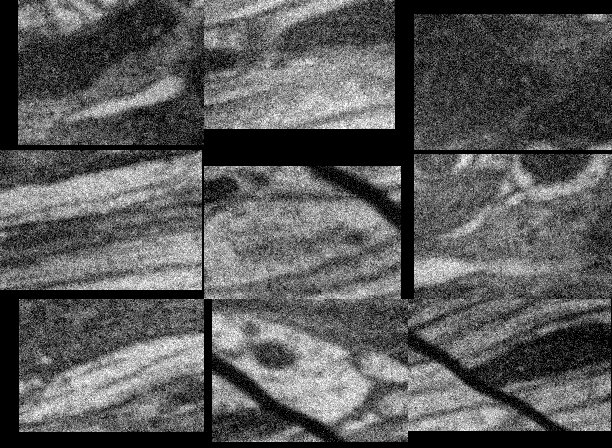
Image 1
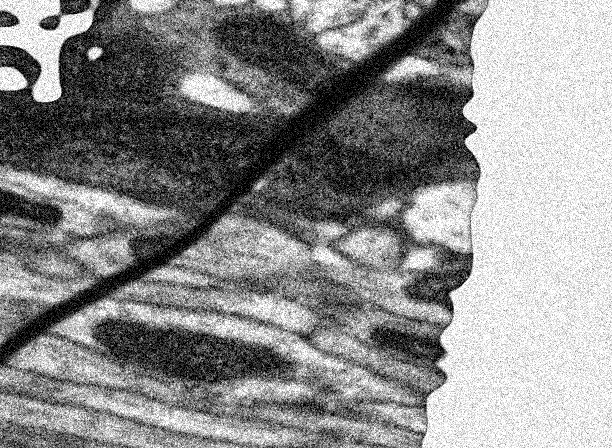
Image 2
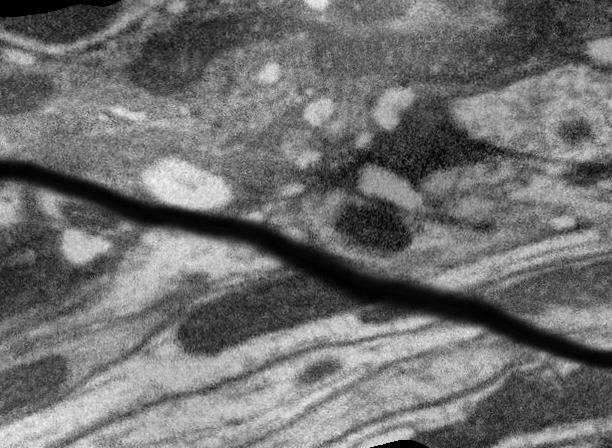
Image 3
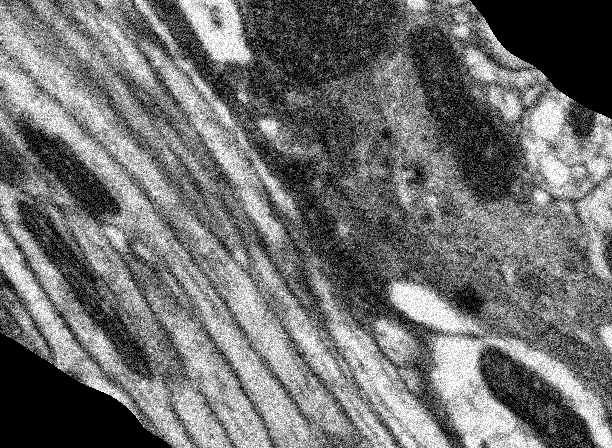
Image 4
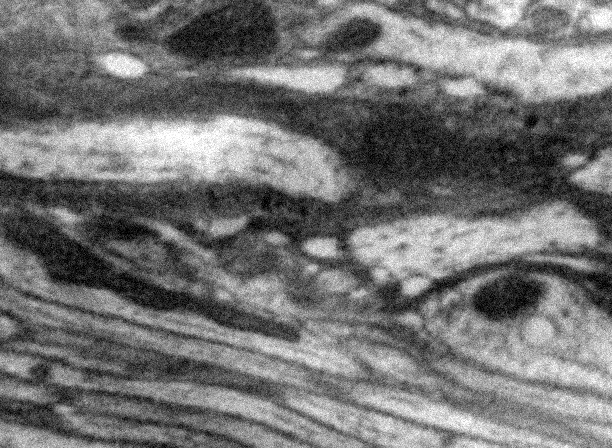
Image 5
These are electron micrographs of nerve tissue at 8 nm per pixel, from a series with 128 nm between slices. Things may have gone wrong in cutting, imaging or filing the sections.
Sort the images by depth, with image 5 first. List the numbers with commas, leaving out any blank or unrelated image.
5, 2, 1, 4, 3

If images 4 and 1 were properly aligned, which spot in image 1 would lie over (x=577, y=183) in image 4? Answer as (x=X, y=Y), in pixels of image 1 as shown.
(x=541, y=166)

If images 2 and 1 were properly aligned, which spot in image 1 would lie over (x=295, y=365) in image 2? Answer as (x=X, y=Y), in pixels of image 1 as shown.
(x=496, y=369)

